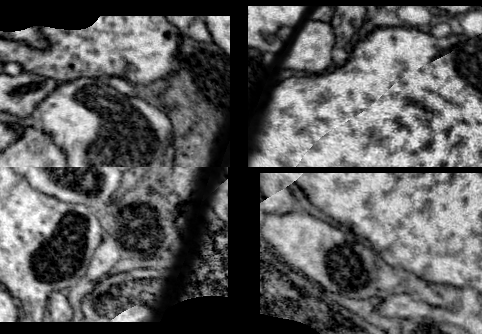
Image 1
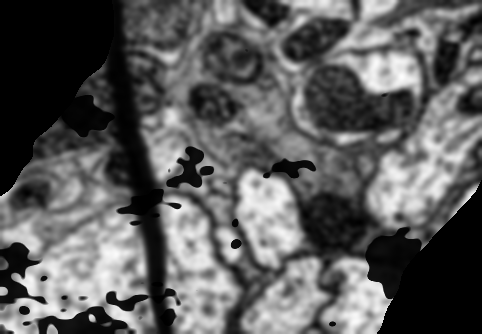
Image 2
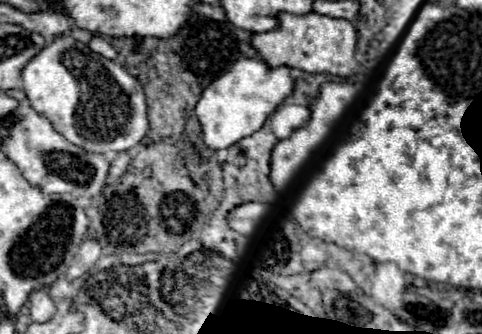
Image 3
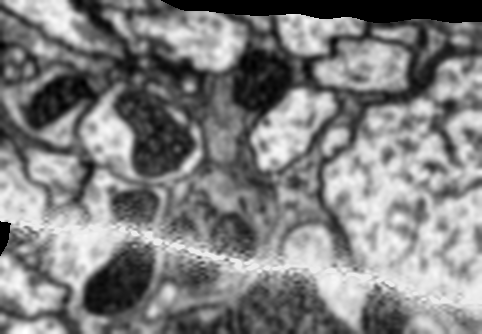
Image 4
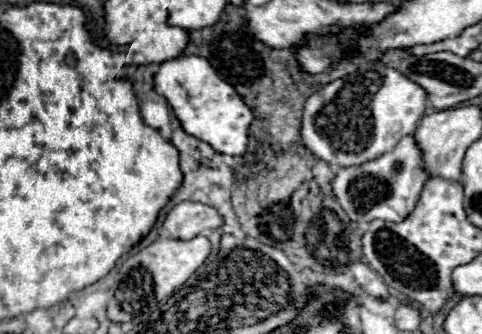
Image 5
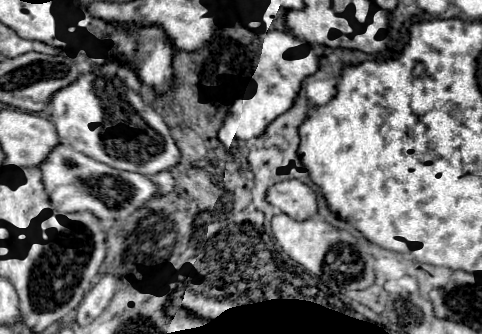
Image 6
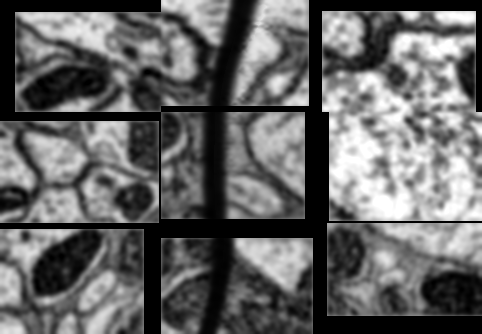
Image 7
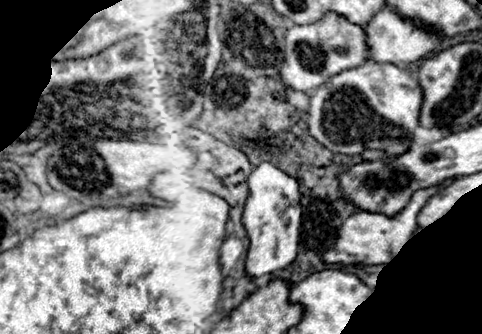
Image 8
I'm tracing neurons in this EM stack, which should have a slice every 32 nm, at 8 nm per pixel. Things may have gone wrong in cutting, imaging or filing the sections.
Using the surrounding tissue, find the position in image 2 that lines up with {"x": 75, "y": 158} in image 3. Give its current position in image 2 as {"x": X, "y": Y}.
{"x": 311, "y": 52}

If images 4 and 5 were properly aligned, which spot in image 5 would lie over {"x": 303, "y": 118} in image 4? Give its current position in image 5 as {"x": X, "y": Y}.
{"x": 190, "y": 92}

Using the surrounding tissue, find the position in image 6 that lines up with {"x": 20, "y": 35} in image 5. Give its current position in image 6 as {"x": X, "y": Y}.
{"x": 470, "y": 49}

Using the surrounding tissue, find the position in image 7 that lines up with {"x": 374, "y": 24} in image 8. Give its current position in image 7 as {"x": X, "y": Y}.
{"x": 71, "y": 182}

